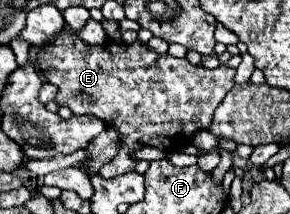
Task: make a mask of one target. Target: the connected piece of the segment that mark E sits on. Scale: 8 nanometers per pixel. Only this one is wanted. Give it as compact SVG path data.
M60 31L48 45L44 45L38 55L38 67L44 73L46 81L58 87L56 103L68 105L74 115L92 115L112 127L120 137L120 151L100 169L104 179L112 179L136 169L136 159L130 157L132 151L142 147L156 147L164 151L174 151L182 145L188 145L198 131L204 131L212 123L214 109L220 105L224 95L234 87L236 71L228 65L220 65L218 69L206 69L202 65L192 65L186 59L176 59L170 53L158 55L156 51L148 49L144 43L134 41L132 45L124 43L122 39L106 37L102 47L92 47L84 43L78 33Z

